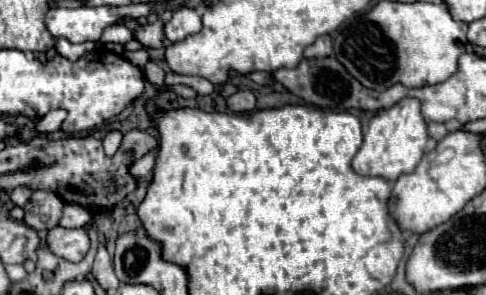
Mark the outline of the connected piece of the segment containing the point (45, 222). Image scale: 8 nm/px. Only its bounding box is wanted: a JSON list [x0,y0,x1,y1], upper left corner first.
[23,191,63,231]

